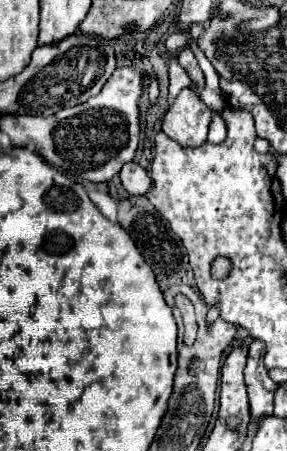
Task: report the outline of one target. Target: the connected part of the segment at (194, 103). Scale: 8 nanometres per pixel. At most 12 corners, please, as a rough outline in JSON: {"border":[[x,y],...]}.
{"border":[[183,88],[161,130],[181,146],[201,146],[213,112]]}

